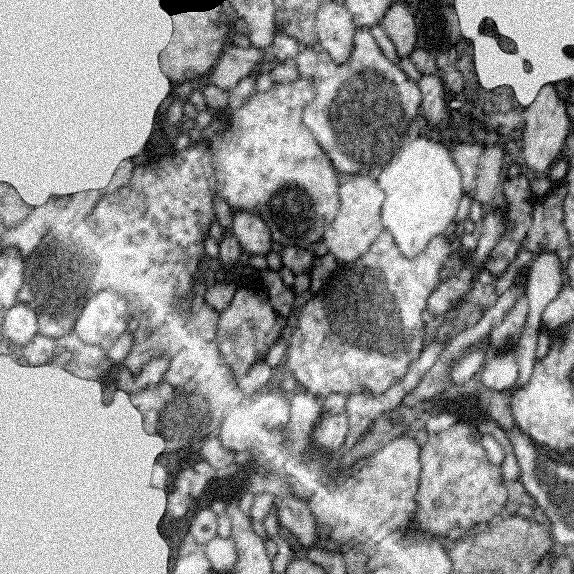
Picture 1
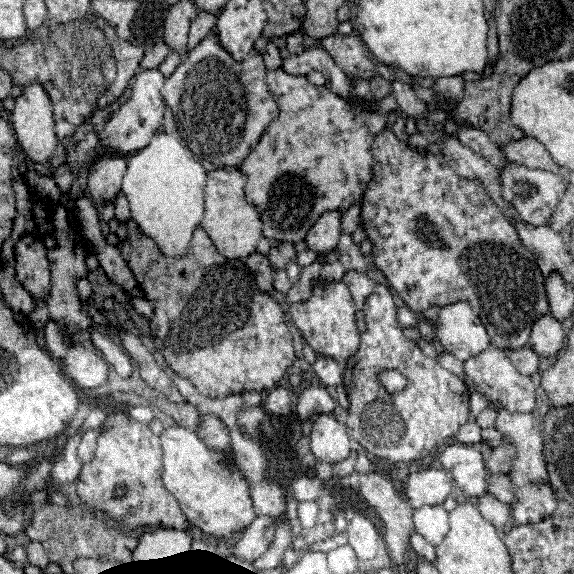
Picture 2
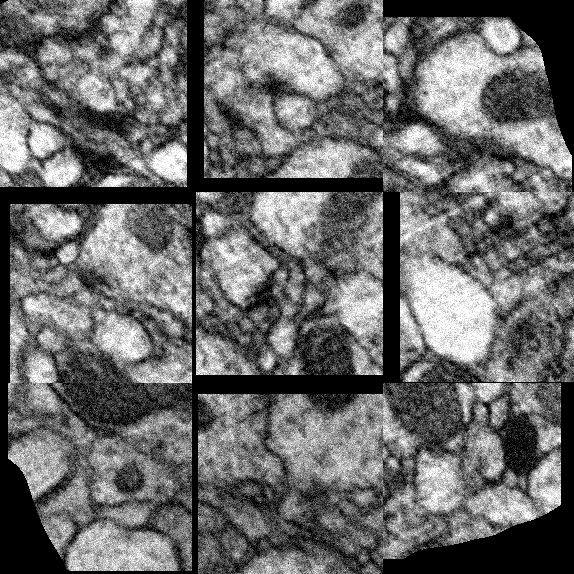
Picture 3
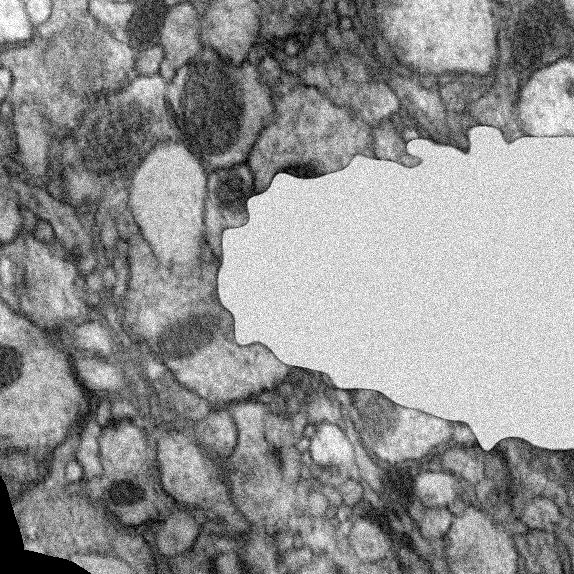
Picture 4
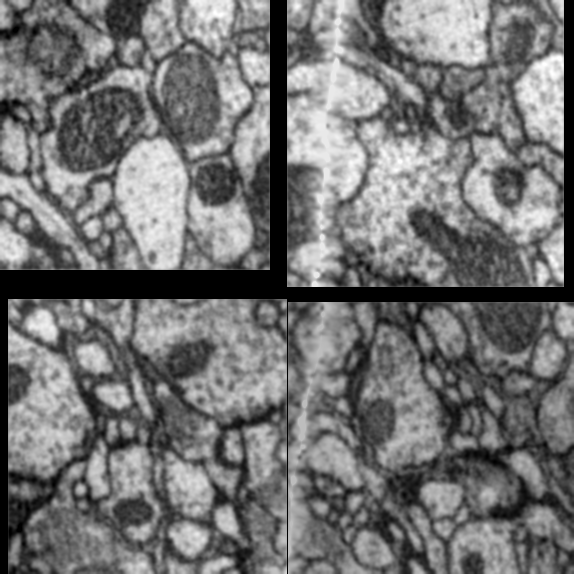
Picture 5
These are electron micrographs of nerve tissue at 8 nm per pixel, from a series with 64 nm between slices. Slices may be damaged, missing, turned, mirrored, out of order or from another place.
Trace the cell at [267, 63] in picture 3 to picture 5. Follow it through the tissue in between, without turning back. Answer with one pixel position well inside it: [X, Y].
[191, 492]

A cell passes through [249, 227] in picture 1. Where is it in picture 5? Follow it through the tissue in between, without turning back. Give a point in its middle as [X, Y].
[303, 259]

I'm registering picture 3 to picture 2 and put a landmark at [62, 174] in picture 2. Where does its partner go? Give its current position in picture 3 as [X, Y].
[556, 282]

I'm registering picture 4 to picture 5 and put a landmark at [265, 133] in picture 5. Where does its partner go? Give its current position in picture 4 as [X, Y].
[283, 143]

